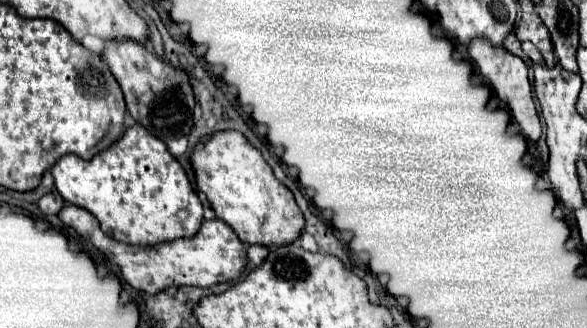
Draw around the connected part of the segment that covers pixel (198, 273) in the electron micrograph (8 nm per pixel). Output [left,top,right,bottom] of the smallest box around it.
[59,204,247,294]

